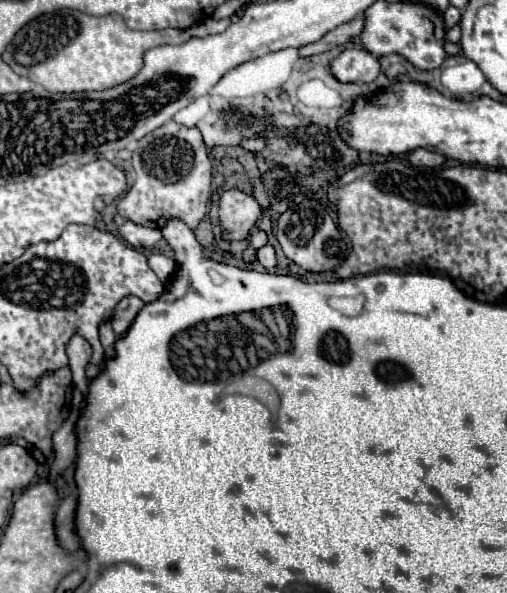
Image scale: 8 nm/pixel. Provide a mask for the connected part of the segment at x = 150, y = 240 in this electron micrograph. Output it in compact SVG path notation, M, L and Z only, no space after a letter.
M125 221L123 225L119 225L117 233L121 239L125 239L135 249L151 249L161 239L159 229L149 229L143 225L135 225L131 221Z

